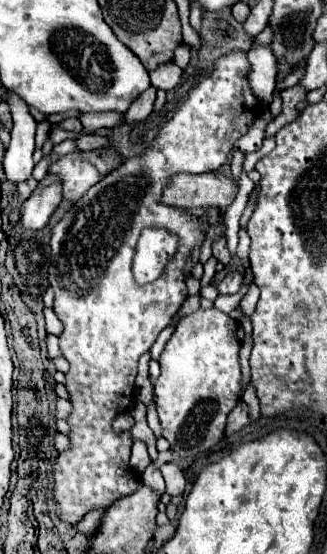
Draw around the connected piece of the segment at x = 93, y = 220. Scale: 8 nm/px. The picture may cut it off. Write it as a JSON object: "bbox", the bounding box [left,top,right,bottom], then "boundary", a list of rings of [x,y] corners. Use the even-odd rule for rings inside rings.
{"bbox":[48,53,260,525],"boundary":[[[228,53],[218,59],[216,69],[190,91],[188,101],[176,111],[176,115],[162,127],[154,143],[146,149],[146,155],[138,155],[128,159],[120,169],[114,169],[102,181],[98,181],[78,203],[70,207],[70,211],[56,223],[52,233],[52,257],[48,267],[48,281],[54,289],[54,313],[64,325],[60,335],[62,357],[70,363],[66,373],[66,391],[70,393],[72,413],[66,419],[70,425],[68,439],[70,449],[58,453],[52,475],[54,475],[54,501],[58,505],[58,517],[64,523],[76,525],[86,513],[92,509],[106,509],[116,499],[130,495],[138,489],[140,481],[136,479],[134,469],[130,467],[130,447],[132,437],[128,431],[114,433],[112,421],[116,415],[130,411],[132,399],[136,393],[134,379],[136,367],[142,353],[146,353],[160,331],[170,325],[172,315],[180,309],[184,299],[188,297],[186,283],[184,283],[184,267],[190,257],[190,251],[196,243],[202,241],[202,225],[196,217],[158,203],[162,195],[162,187],[168,179],[176,173],[208,173],[216,171],[220,165],[226,163],[228,153],[232,151],[236,139],[244,135],[254,119],[260,115],[260,101],[254,97],[248,81],[248,59],[244,53]],[[144,227],[164,227],[174,231],[180,237],[180,251],[174,261],[168,263],[164,275],[148,285],[138,287],[132,277],[132,257],[134,247]]]}

